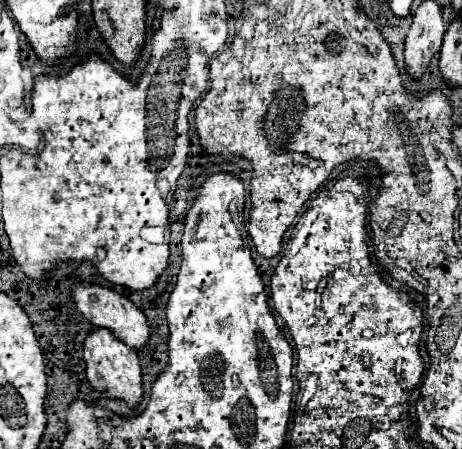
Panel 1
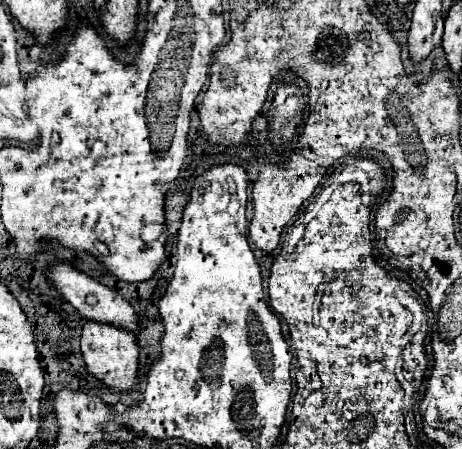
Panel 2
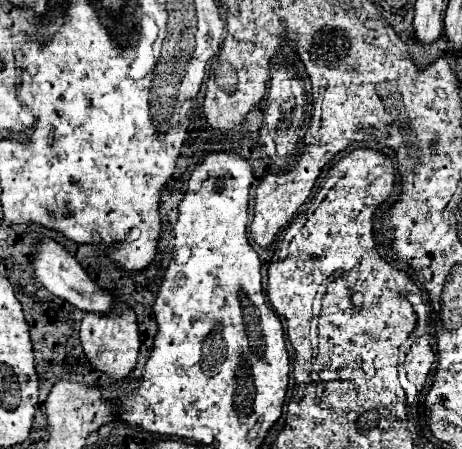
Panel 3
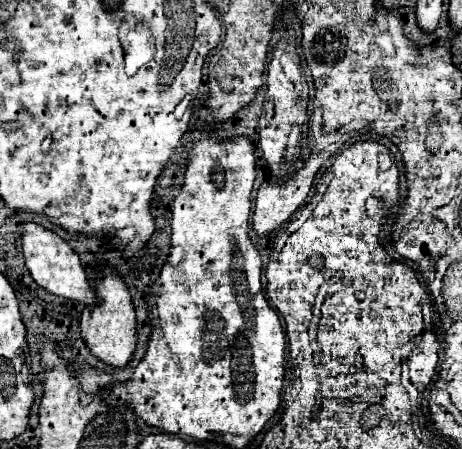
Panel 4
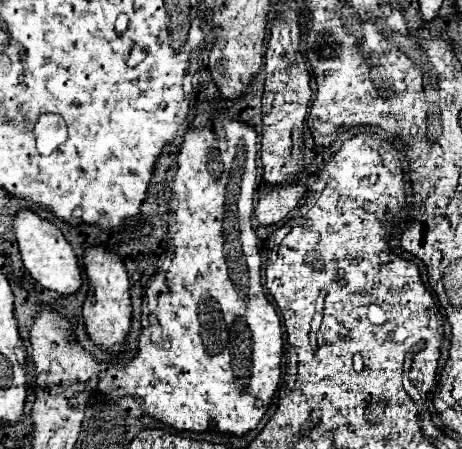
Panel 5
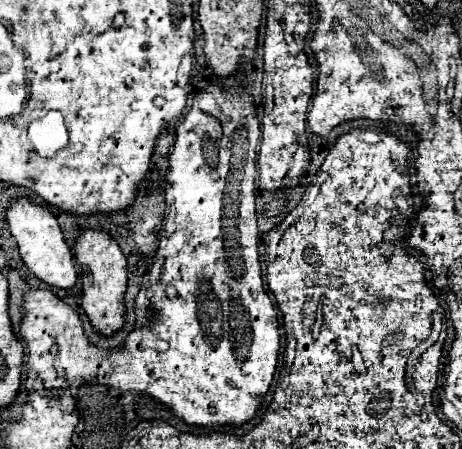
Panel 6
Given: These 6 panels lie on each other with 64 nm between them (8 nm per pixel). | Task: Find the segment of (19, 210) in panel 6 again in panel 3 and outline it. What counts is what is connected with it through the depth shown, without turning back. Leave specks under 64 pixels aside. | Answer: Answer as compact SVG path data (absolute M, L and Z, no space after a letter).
M44 238L42 242L36 244L36 254L32 258L32 266L36 272L36 278L40 280L40 284L44 288L48 288L54 296L70 302L72 306L76 306L82 312L100 312L100 314L110 314L112 306L114 306L114 298L112 294L108 294L106 290L102 290L84 270L82 266L76 262L76 258L66 252L58 242Z

